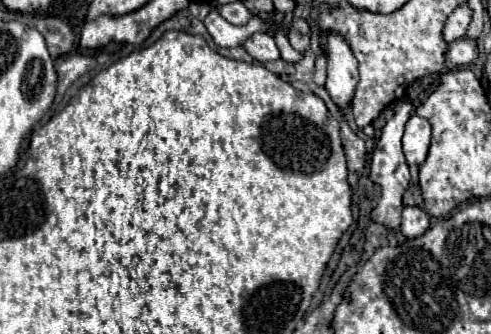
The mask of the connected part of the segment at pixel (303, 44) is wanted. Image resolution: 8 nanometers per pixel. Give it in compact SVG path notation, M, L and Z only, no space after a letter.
M290 29L288 31L288 39L292 43L292 47L300 53L306 53L310 49L310 37L308 35L302 35L298 29Z

